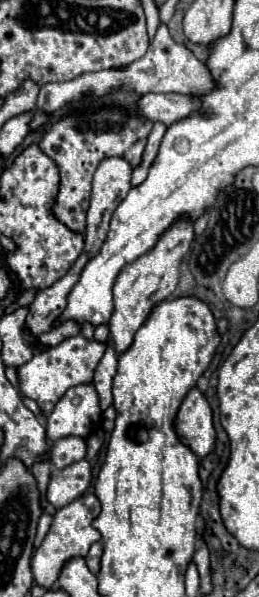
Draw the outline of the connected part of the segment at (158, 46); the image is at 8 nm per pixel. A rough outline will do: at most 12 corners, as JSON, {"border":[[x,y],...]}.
{"border":[[159,25],[145,57],[123,71],[85,73],[39,91],[57,111],[93,93],[209,95],[217,83]]}

